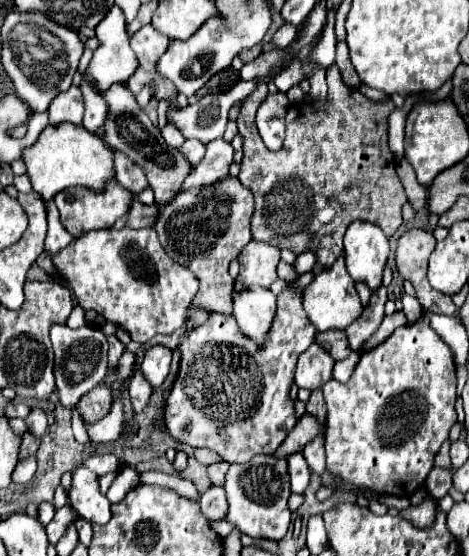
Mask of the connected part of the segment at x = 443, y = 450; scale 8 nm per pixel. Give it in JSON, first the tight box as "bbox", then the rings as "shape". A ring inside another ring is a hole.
{"bbox":[434,441,452,469],"shape":[[[446,441],[446,443],[440,447],[440,451],[438,451],[438,457],[434,459],[434,465],[436,465],[436,467],[440,467],[440,469],[452,469],[452,465],[450,465],[450,455],[448,455],[448,449],[450,449],[450,441]]]}

